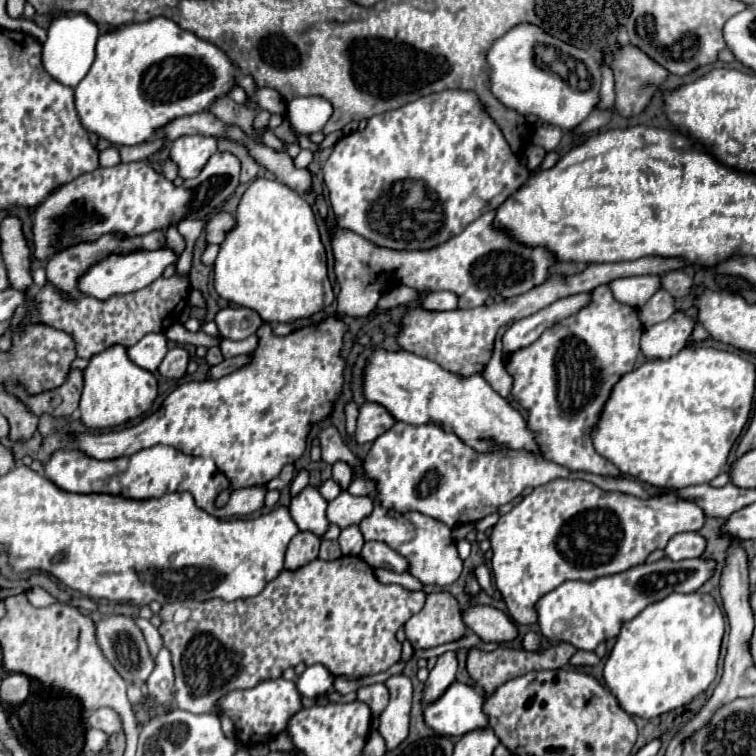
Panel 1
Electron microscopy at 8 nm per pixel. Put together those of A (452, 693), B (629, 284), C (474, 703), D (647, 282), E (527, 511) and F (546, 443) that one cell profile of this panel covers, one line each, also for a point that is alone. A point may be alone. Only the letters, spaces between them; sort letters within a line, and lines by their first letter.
A C
B D
E
F

